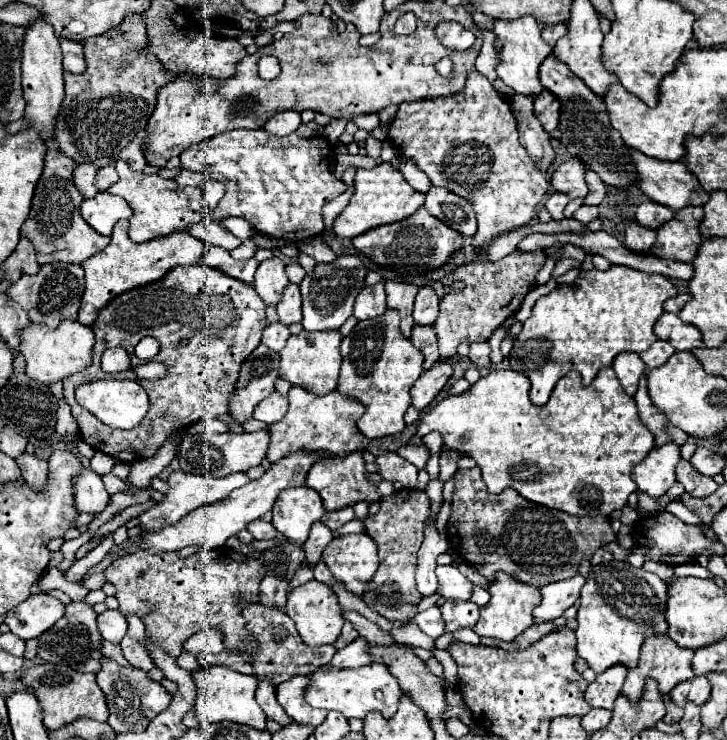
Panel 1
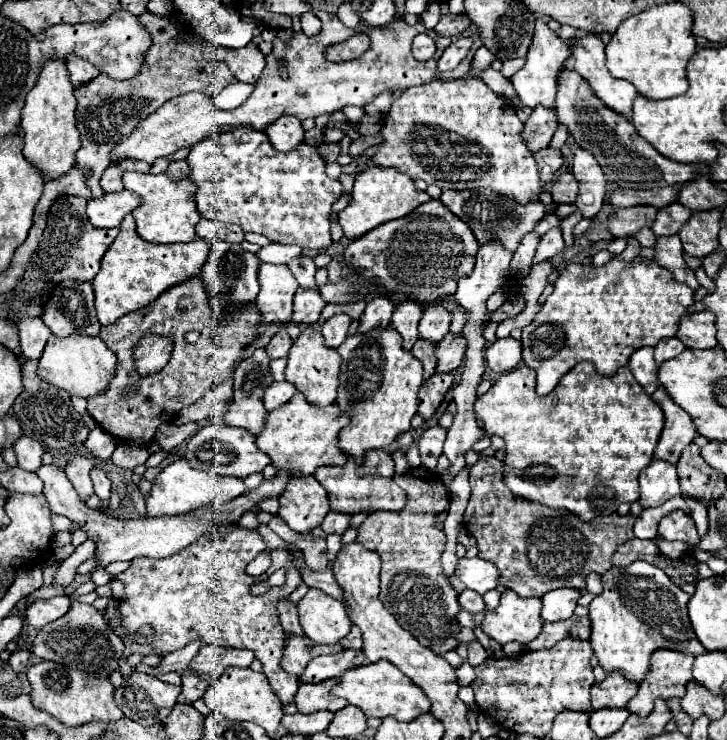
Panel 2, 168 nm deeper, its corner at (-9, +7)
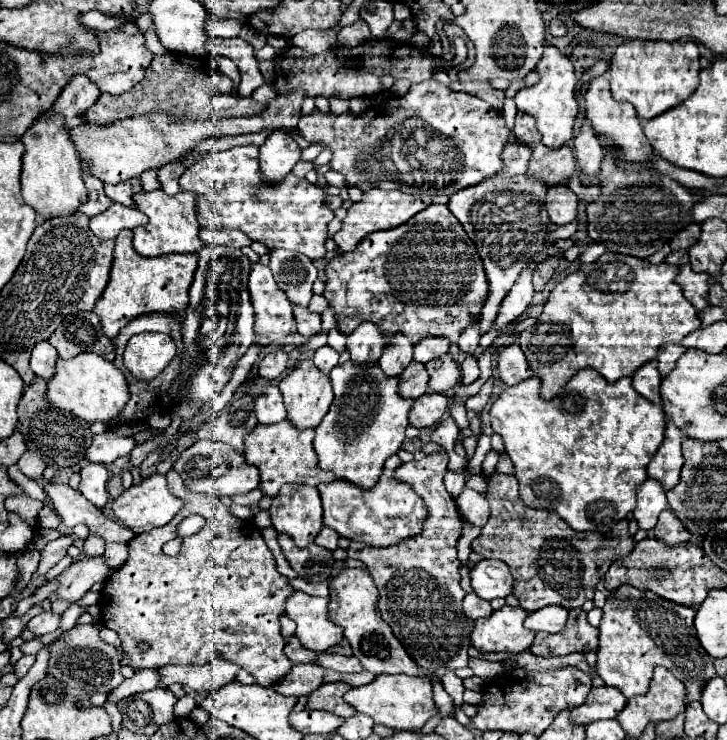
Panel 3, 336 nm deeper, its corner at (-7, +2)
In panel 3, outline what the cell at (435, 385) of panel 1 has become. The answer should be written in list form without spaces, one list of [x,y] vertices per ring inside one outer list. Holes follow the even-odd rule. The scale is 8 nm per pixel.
[[[424,393],[414,401],[414,407],[410,411],[410,425],[422,429],[422,427],[432,427],[442,419],[442,415],[448,409],[448,397],[442,393]]]

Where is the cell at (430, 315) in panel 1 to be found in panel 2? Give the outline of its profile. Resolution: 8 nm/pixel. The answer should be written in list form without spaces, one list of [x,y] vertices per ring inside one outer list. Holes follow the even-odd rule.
[[[428,304],[418,324],[420,338],[428,342],[440,342],[450,332],[450,314],[442,304]]]

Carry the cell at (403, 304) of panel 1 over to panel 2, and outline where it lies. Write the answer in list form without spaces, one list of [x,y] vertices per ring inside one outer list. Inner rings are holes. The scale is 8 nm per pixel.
[[[408,300],[396,306],[394,314],[392,314],[392,328],[400,332],[402,336],[402,346],[404,350],[410,350],[414,346],[414,342],[418,340],[418,322],[420,322],[420,314],[422,314],[422,306]]]

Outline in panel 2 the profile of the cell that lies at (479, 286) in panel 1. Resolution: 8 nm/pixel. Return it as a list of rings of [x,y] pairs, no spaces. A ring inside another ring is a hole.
[[[448,334],[436,346],[436,358],[438,358],[436,372],[444,372],[444,374],[456,372],[464,362],[464,352],[466,352],[466,340],[462,336]]]

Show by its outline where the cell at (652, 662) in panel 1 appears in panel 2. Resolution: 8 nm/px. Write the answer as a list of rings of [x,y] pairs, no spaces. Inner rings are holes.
[[[656,650],[652,654],[652,668],[644,682],[638,686],[638,694],[628,702],[626,710],[638,716],[648,716],[654,708],[654,700],[662,698],[682,698],[686,694],[686,684],[692,682],[694,656]]]

